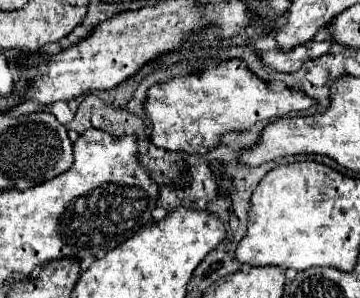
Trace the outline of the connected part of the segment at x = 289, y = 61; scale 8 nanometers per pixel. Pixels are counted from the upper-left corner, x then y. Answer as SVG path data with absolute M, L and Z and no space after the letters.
M312 39L308 43L302 43L294 49L290 49L288 53L282 51L282 49L274 49L274 51L256 51L256 55L262 61L262 65L266 65L274 71L294 73L302 67L302 63L322 57L330 49L330 45L332 45L330 39L324 39L324 41Z

